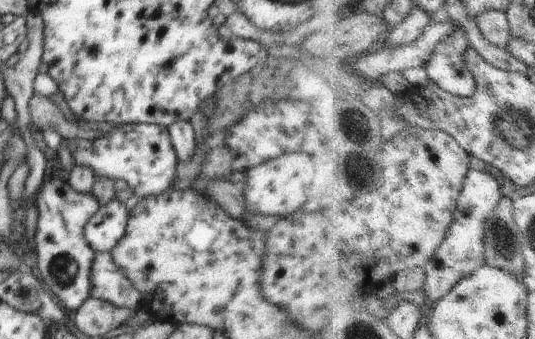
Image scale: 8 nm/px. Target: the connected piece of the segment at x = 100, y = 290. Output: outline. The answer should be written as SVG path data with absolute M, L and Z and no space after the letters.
M94 251L90 269L90 298L111 302L117 307L138 311L141 294L118 270L109 252Z

